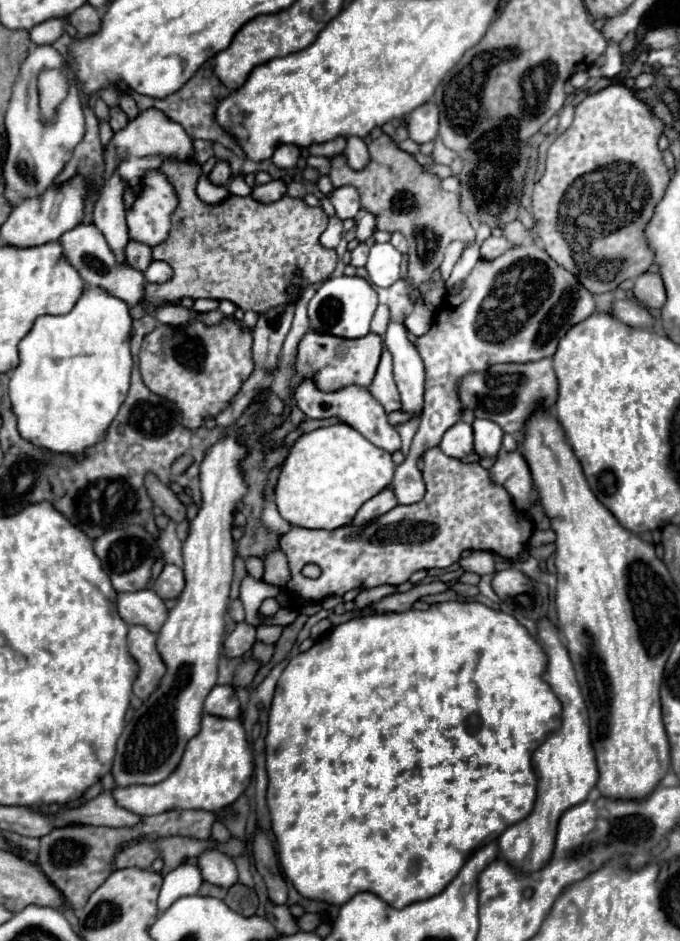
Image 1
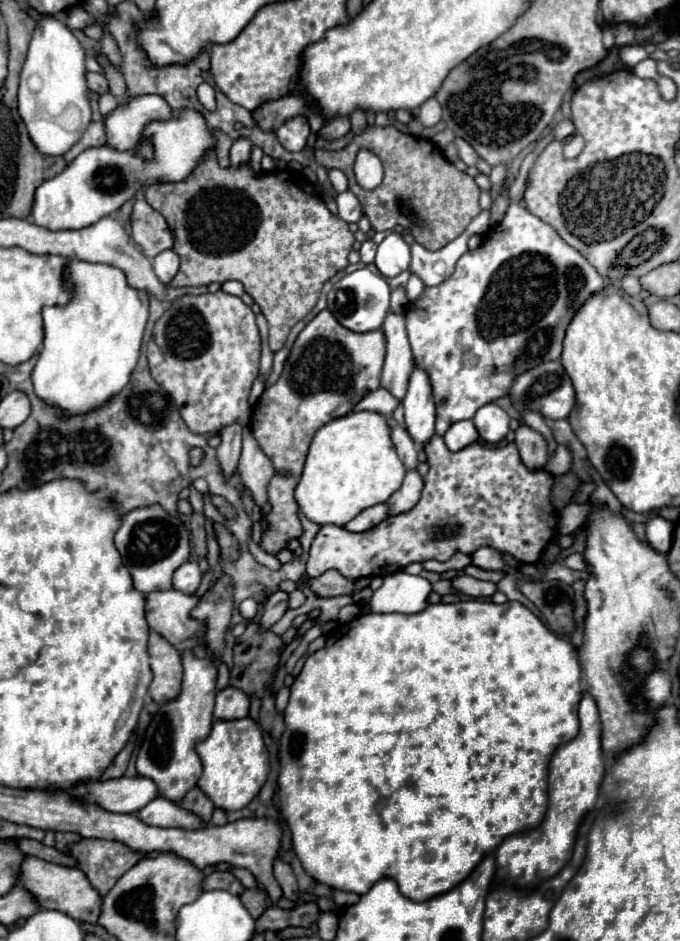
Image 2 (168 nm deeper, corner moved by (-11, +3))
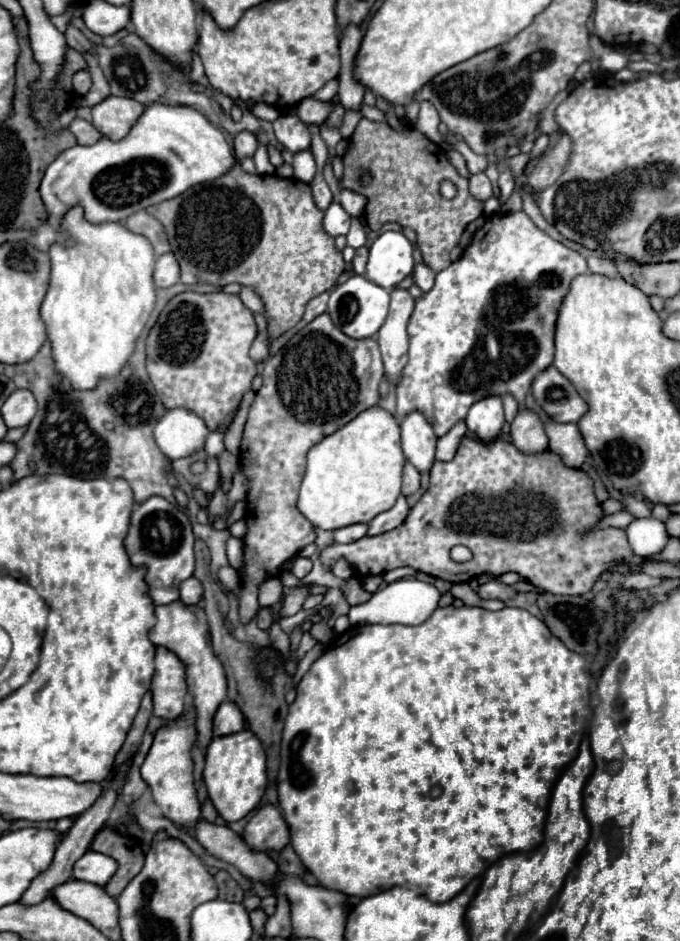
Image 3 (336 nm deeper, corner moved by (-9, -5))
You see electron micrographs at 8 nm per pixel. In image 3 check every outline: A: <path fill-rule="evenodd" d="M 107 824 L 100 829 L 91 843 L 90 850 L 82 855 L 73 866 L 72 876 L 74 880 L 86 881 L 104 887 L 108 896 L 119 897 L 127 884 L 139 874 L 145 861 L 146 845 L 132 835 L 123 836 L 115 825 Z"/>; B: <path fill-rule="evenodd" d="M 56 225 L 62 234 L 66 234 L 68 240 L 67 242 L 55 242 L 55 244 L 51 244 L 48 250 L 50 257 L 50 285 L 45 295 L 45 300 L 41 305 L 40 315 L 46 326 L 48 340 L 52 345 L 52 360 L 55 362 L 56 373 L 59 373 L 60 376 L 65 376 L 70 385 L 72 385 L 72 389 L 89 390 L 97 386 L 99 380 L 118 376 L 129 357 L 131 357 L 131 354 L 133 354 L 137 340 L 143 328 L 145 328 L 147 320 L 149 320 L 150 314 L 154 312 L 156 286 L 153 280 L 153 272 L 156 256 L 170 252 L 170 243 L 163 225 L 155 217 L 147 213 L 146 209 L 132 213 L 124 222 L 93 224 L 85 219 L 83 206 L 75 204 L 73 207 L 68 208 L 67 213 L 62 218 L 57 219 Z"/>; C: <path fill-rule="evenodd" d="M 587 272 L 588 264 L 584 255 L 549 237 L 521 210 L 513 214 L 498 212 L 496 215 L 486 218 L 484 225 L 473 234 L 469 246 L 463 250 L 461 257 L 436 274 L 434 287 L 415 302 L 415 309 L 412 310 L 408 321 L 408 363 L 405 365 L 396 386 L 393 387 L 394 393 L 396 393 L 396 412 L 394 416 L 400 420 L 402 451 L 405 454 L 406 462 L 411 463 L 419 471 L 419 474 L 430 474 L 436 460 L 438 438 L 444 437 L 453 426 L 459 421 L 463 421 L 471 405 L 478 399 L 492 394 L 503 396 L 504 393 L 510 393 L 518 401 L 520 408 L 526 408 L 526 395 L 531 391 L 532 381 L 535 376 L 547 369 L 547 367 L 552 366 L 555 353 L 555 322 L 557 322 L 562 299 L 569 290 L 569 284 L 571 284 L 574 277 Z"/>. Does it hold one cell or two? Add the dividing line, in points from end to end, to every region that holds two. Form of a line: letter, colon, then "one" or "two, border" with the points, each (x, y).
A: two, border (90, 850), (111, 856), (117, 865), (114, 875), (104, 886)
B: two, border (124, 222), (133, 232), (137, 232), (146, 238), (151, 244), (155, 256)
C: two, border (400, 420), (408, 413), (418, 411), (438, 437)

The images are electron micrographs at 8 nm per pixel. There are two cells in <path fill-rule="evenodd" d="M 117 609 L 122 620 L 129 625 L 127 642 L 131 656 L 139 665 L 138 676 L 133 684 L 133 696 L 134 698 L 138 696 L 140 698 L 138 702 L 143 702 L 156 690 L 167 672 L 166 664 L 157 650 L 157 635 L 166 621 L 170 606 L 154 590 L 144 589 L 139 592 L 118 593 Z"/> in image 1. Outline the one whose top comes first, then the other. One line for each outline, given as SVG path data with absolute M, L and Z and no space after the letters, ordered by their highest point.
M152 589L121 592L117 596L118 614L129 626L140 625L158 635L170 606Z
M129 626L127 642L131 656L139 665L133 684L133 696L143 702L152 695L167 672L166 664L157 650L157 635L144 626Z

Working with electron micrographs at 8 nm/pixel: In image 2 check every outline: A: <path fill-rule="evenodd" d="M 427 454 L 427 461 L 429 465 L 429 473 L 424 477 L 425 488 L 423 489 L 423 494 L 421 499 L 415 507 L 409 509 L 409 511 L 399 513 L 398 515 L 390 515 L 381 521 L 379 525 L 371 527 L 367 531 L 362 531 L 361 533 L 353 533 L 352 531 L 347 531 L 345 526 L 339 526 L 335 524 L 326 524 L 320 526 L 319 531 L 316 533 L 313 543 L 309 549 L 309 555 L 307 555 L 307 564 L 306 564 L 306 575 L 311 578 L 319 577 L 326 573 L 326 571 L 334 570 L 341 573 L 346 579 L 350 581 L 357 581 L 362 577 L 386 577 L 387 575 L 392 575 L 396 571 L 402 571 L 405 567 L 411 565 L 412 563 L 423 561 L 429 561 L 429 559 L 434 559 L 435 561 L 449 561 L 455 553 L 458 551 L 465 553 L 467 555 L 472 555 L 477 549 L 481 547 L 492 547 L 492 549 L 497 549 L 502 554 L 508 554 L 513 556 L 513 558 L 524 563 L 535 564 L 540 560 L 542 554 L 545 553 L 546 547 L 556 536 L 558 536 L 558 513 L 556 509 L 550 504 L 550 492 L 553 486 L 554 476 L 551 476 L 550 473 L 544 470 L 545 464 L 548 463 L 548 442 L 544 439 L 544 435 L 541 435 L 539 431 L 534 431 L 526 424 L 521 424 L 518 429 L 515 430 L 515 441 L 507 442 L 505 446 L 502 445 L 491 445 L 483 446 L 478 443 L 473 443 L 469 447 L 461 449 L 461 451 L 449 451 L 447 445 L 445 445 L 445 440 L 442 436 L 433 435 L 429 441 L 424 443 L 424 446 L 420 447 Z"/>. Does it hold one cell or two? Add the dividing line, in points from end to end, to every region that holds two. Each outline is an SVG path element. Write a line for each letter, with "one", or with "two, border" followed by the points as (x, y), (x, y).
A: two, border (514, 443), (520, 460), (530, 470), (543, 470)

